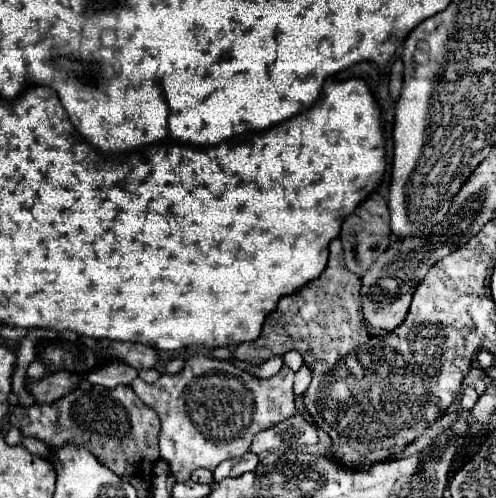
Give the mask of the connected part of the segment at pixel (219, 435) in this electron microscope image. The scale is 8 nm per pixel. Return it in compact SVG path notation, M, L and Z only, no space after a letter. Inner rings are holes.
M196 354L186 360L178 374L162 374L154 384L136 378L132 388L162 418L160 456L170 464L172 476L182 482L196 468L214 470L224 460L246 454L254 434L290 418L296 412L292 382L294 372L288 366L282 366L276 376L262 380L240 370L230 360ZM192 418L200 418L200 426Z

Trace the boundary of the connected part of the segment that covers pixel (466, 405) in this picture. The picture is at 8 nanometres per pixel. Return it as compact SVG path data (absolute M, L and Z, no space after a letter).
M468 386L468 388L464 390L464 394L462 394L462 400L460 400L462 410L470 410L470 408L476 404L476 400L478 400L476 388L474 388L474 386Z

